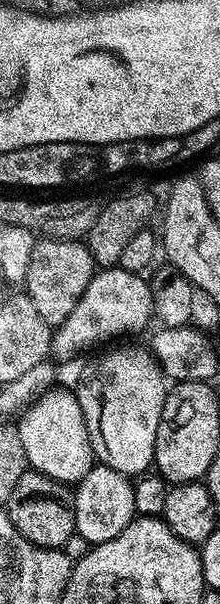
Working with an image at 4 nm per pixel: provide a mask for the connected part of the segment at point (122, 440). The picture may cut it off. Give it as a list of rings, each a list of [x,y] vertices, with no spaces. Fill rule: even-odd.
[[[148,347],[112,348],[90,366],[75,391],[87,422],[94,457],[111,470],[137,478],[148,473],[155,464],[155,438],[159,418],[163,418],[167,379]]]

